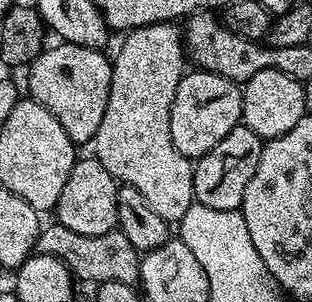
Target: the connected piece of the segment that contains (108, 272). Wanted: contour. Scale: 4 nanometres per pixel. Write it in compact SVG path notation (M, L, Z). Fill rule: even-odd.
M52 222L50 226L41 227L40 237L36 239L35 251L50 254L58 258L71 270L77 281L89 280L92 286L102 282L126 282L139 285L140 283L140 258L141 253L130 246L130 238L118 230L87 236L74 234L74 230L66 230L66 226Z

